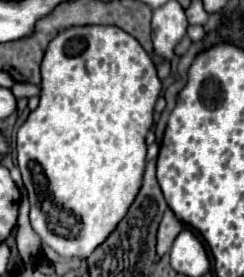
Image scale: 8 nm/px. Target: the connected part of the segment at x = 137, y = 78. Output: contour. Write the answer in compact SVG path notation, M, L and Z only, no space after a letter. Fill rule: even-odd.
M73 26L69 30L63 30L57 38L51 40L43 64L41 64L41 102L35 112L29 114L25 124L17 132L17 158L19 158L19 170L23 174L23 184L29 192L31 202L31 226L41 236L45 246L51 246L59 256L63 258L87 258L91 256L91 250L95 246L101 246L107 240L107 234L115 230L115 226L123 220L123 214L127 214L131 202L135 200L135 194L139 192L145 162L147 162L147 146L145 136L153 124L153 106L161 92L161 82L155 72L155 64L151 56L143 50L143 46L127 32L119 30L117 26Z

